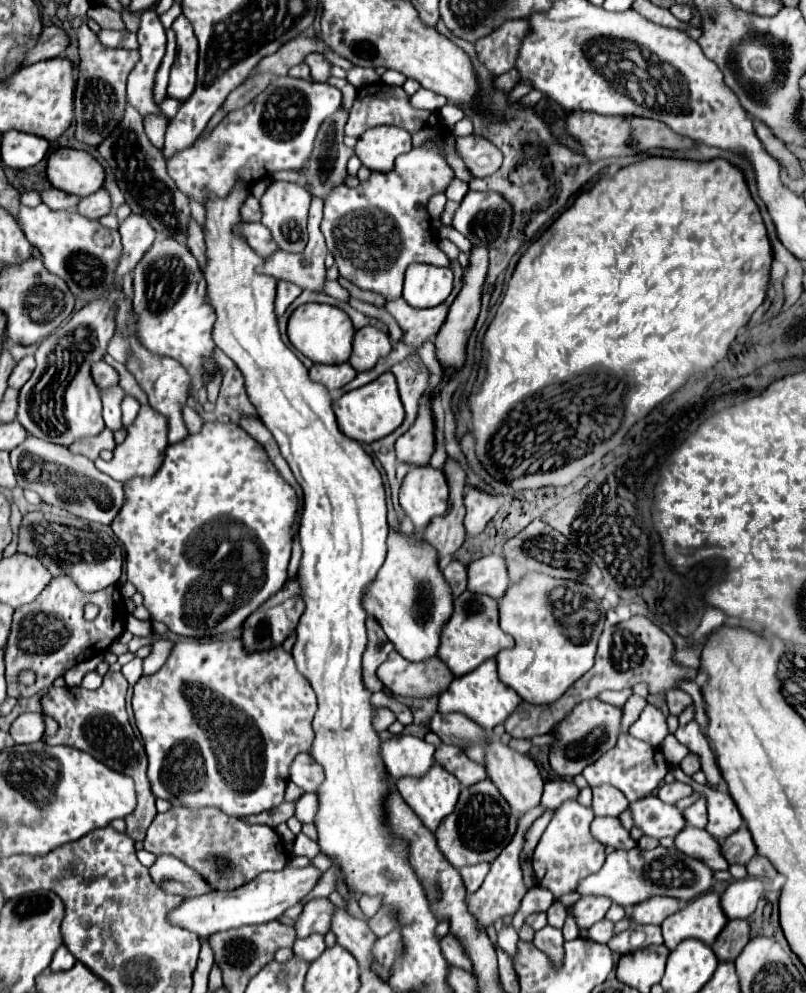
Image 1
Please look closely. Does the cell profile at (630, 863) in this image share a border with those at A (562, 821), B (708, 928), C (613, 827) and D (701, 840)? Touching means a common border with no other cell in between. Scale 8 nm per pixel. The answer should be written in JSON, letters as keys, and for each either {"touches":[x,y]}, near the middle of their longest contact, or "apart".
{"A":{"touches":[592,873]},"B":{"touches":[697,896]},"C":{"touches":[626,849]},"D":{"touches":[694,858]}}

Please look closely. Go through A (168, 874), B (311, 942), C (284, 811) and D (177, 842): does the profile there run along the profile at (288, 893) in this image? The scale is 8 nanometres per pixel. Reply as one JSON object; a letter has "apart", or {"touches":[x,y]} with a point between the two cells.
{"A":{"touches":[198,895]},"B":"apart","C":"apart","D":{"touches":[251,880]}}

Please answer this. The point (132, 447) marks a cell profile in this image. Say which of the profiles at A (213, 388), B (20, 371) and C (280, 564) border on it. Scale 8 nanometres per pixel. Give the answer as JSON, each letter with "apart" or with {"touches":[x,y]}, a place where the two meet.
{"A":"apart","B":"apart","C":{"touches":[154,473]}}

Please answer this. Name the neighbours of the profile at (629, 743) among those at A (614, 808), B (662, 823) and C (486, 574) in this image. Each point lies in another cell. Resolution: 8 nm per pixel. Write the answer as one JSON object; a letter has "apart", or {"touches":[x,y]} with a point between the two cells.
{"A":{"touches":[616,788]},"B":{"touches":[643,798]},"C":"apart"}

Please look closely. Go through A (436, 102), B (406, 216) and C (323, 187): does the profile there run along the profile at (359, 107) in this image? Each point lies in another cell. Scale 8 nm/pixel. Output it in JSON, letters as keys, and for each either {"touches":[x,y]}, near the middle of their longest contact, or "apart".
{"A":{"touches":[421,108]},"B":{"touches":[435,147]},"C":{"touches":[345,124]}}

